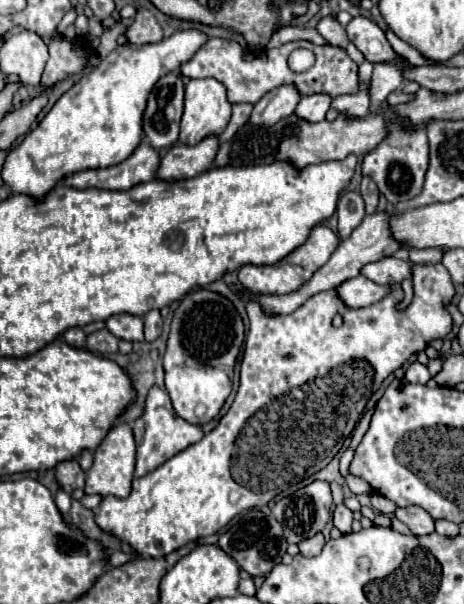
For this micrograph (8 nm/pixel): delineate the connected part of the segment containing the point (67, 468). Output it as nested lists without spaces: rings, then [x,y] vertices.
[[[66,459],[66,461],[58,463],[56,465],[56,477],[58,477],[60,487],[70,495],[74,489],[84,487],[84,483],[86,483],[86,473],[80,469],[76,459]]]

